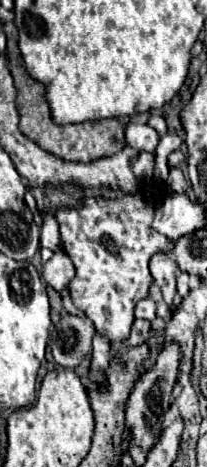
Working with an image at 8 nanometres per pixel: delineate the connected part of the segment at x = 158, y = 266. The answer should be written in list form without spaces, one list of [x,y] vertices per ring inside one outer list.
[[[159,253],[151,259],[151,275],[153,275],[153,281],[161,287],[161,293],[163,293],[163,299],[169,307],[175,307],[175,293],[177,293],[177,287],[175,287],[175,281],[177,281],[177,273],[179,273],[179,267],[173,259],[169,259],[169,255],[165,253]]]

